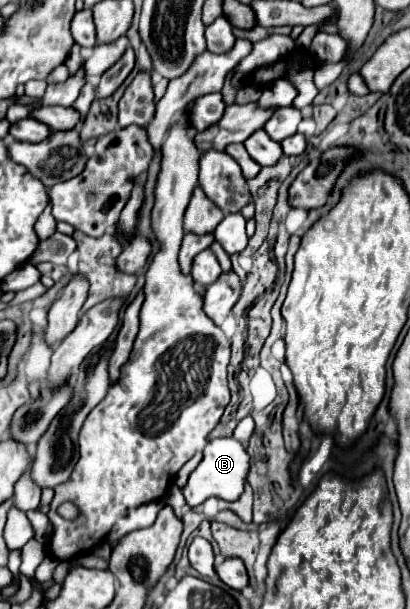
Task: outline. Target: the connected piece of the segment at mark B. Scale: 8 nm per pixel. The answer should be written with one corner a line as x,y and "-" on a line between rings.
234,438
210,440
204,448
202,462
190,474
188,484
182,490
188,508
196,508
212,496
220,498
220,500
226,500
226,502
236,502
244,492
248,472
250,472
250,456
248,456
248,452
244,450
244,446
240,442
236,442

